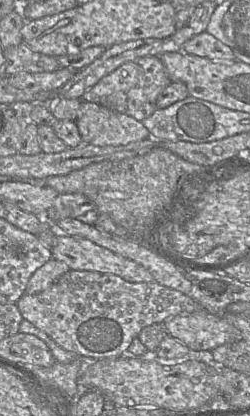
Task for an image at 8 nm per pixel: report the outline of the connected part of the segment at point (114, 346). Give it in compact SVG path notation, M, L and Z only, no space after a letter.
M72 270L64 273L48 289L33 295L24 294L17 301L22 317L45 332L67 351L91 358L106 358L127 354L127 349L140 331L154 323L180 314L206 311L194 299L156 282L128 282L112 273Z

